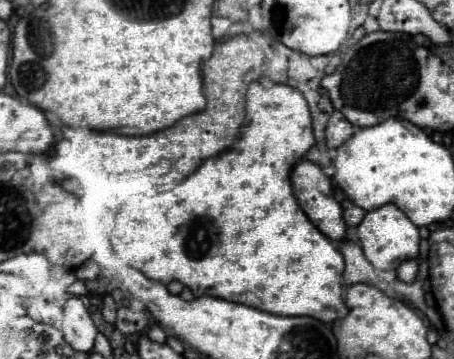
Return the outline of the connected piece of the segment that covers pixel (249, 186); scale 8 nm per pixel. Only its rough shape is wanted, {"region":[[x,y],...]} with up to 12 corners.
{"region":[[251,82],[237,140],[117,214],[113,250],[271,314],[345,318],[291,168],[299,90]]}

